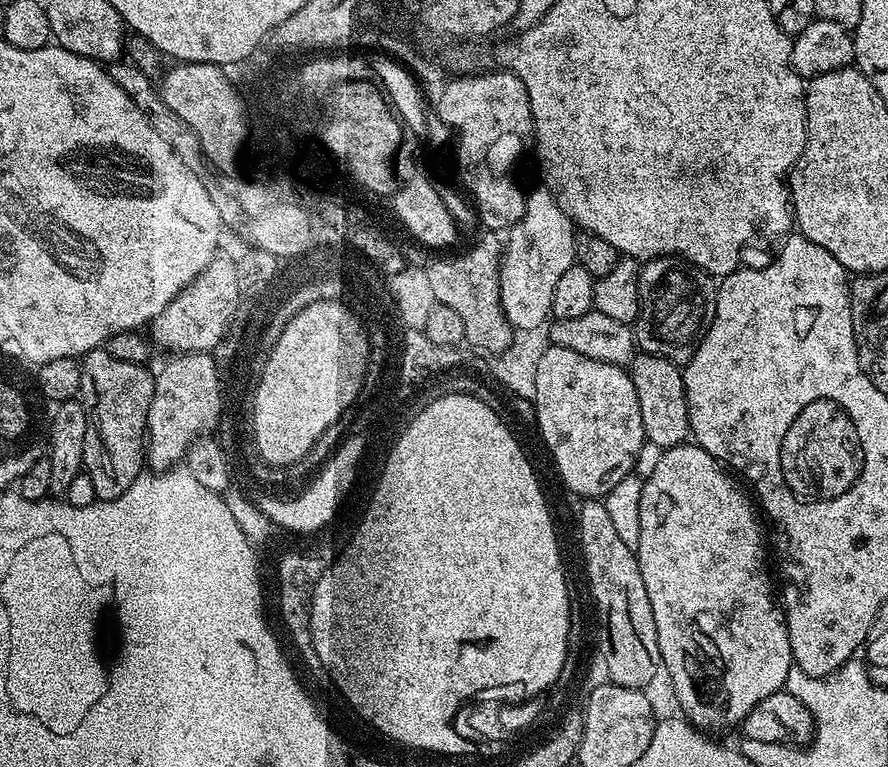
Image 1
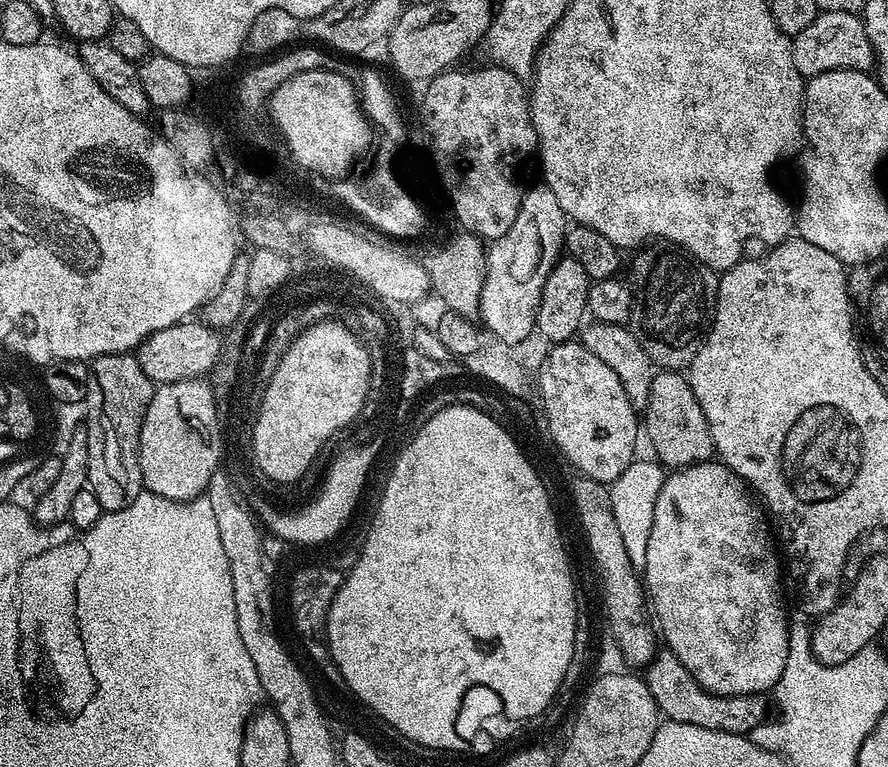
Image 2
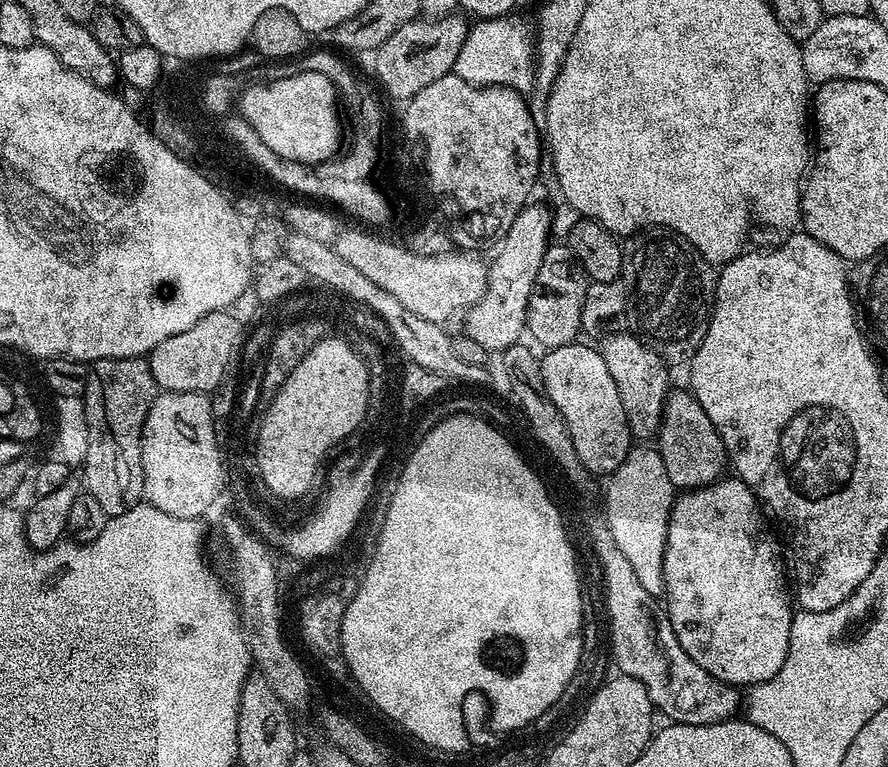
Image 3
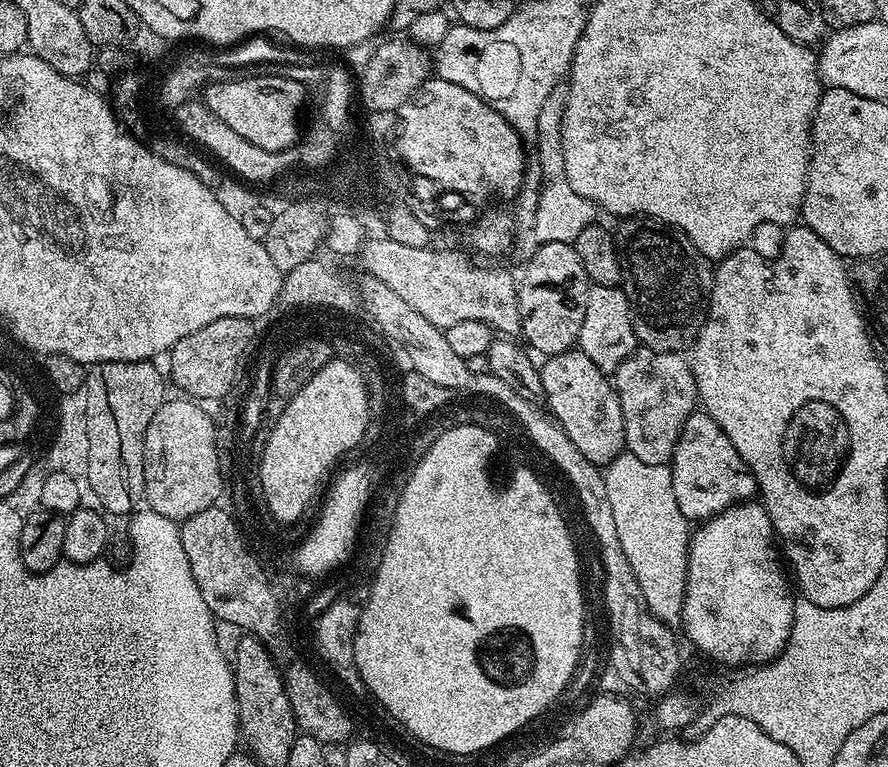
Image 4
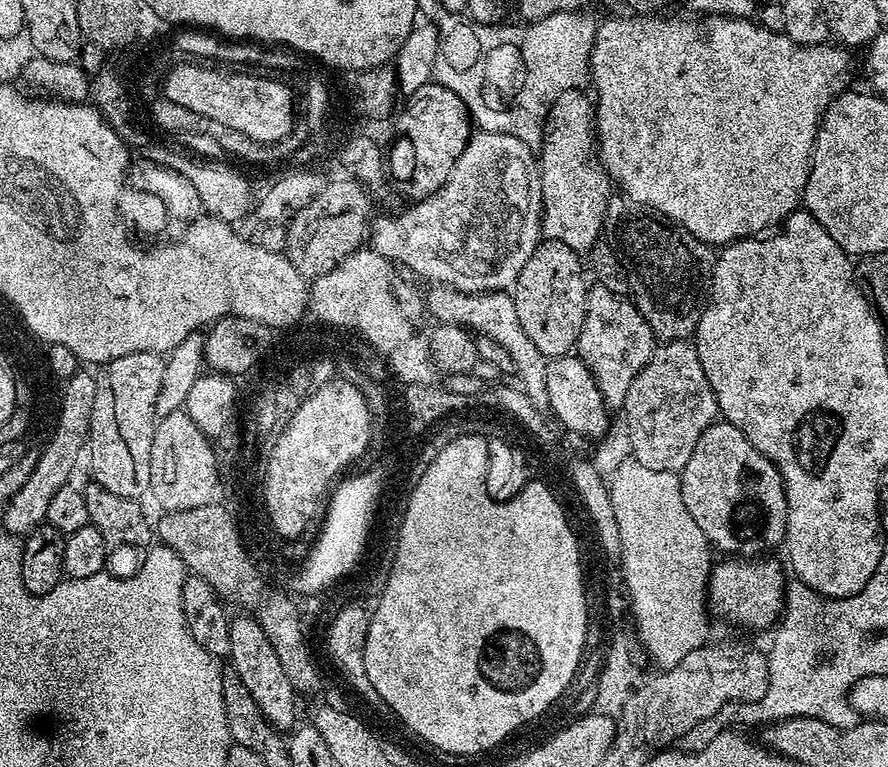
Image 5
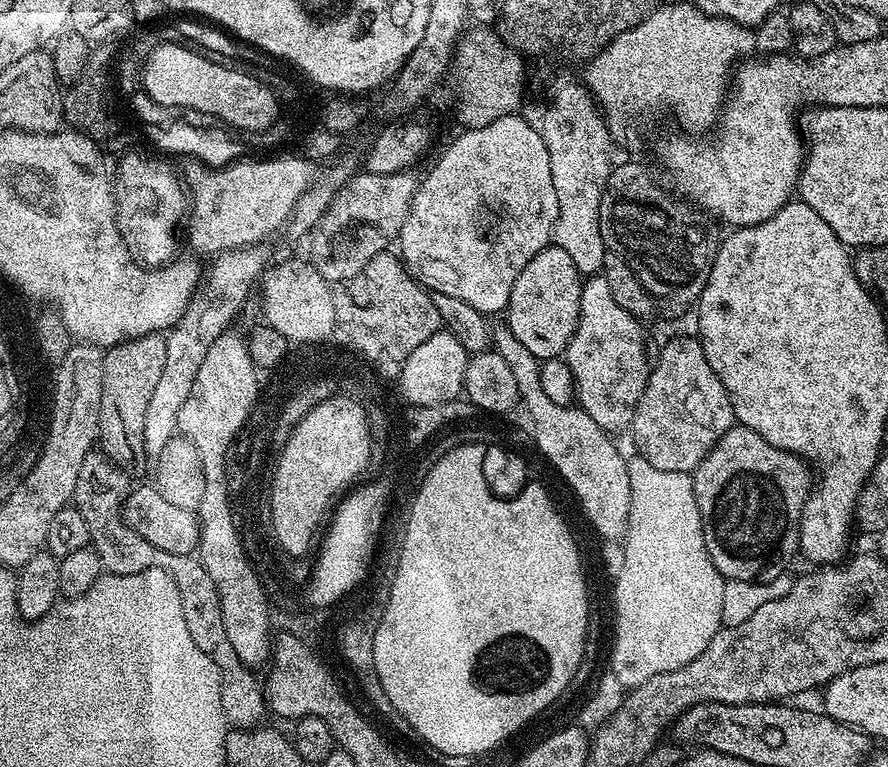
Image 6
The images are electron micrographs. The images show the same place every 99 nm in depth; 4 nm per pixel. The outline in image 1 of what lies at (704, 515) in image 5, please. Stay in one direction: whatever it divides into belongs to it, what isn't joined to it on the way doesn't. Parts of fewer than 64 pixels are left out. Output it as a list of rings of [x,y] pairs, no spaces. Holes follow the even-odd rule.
[[[649,352],[632,357],[630,375],[638,394],[638,410],[642,410],[644,439],[656,450],[673,448],[689,439],[692,427],[688,417],[688,399],[684,385],[684,373],[666,358],[658,358]]]

